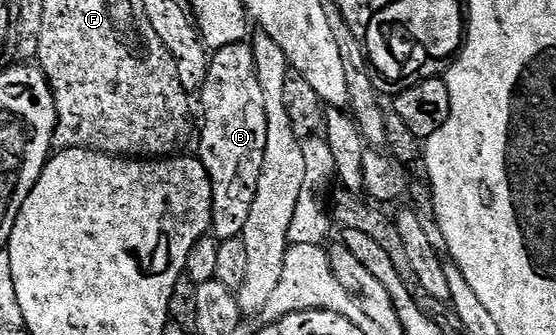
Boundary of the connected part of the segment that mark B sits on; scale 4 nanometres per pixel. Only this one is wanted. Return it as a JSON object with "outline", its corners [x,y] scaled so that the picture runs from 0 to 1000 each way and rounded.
{"outline":[[[442,122],[426,131],[412,131],[405,143],[385,152],[378,164],[378,197],[374,203],[372,239],[362,266],[362,290],[365,287],[365,391],[356,391],[354,424],[358,412],[358,451],[354,469],[365,487],[369,513],[376,513],[376,537],[379,540],[379,570],[383,573],[383,597],[379,600],[379,687],[385,707],[403,716],[406,710],[426,710],[435,701],[441,666],[448,660],[448,621],[455,621],[455,585],[462,585],[462,537],[469,537],[469,490],[477,478],[477,394],[480,373],[477,370],[477,275],[469,275],[469,239],[462,227],[462,203],[450,134]]]}

